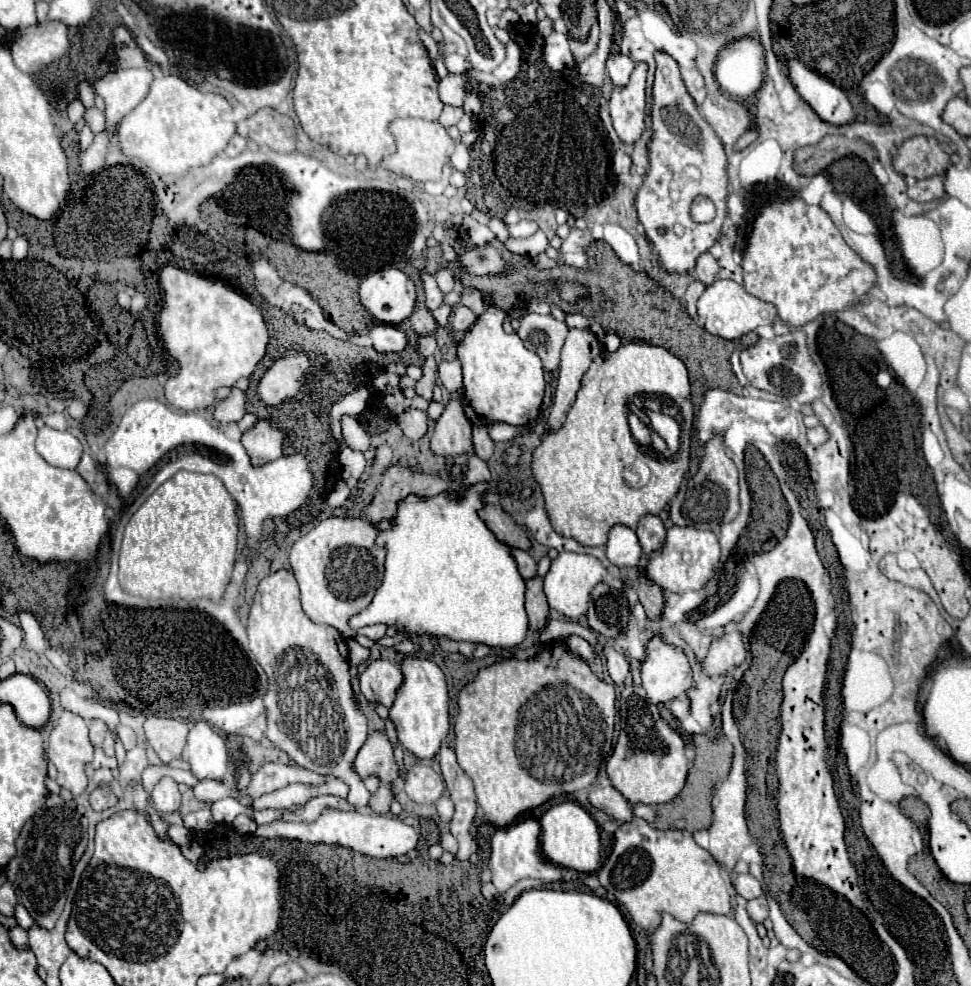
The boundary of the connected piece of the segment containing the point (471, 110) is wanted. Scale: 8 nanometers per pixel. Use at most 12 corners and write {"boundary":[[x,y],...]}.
{"boundary":[[480,95],[464,99],[464,111],[476,115],[482,109]]}

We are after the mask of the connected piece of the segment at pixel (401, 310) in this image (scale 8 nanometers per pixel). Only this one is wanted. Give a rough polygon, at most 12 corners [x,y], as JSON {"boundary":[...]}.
{"boundary":[[386,267],[360,285],[362,305],[398,325],[416,305],[416,285]]}

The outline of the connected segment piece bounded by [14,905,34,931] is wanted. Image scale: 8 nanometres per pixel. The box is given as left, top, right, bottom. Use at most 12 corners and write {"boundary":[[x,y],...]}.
{"boundary":[[22,905],[16,907],[18,925],[28,929],[34,925],[34,919]]}

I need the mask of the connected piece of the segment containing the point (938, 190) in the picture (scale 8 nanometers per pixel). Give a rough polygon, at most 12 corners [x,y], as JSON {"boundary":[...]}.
{"boundary":[[944,177],[920,179],[908,187],[908,197],[920,203],[944,195]]}

